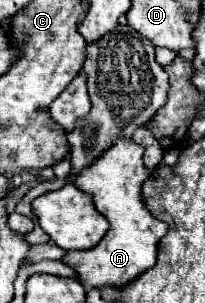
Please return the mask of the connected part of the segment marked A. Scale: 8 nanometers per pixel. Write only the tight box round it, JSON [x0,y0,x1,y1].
[63,136,167,286]

